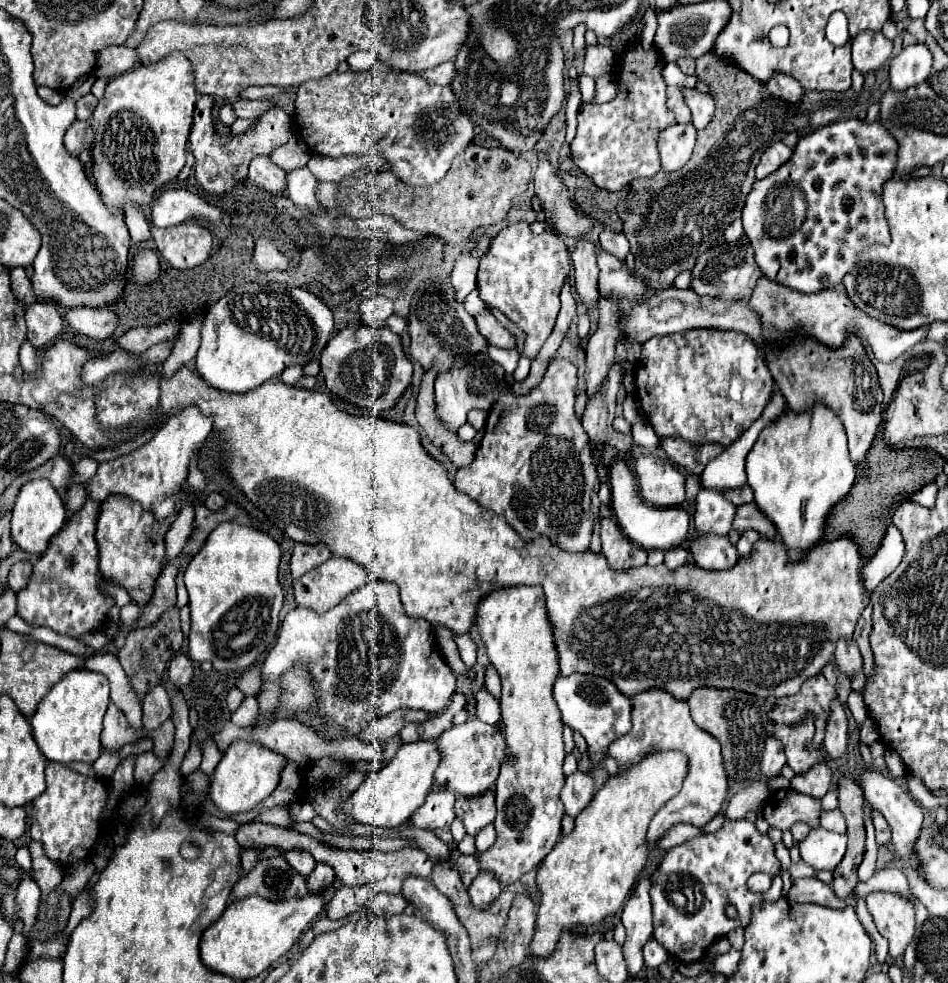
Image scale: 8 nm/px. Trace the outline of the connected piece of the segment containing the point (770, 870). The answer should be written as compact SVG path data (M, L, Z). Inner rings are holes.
M749 820L725 822L715 834L701 834L675 846L651 874L649 896L653 904L653 938L681 962L701 960L717 938L749 922L751 906L755 902L777 902L781 898L783 880L779 868L775 844ZM755 872L773 874L767 892L759 894L749 890L747 880ZM727 900L737 908L737 918L725 916Z

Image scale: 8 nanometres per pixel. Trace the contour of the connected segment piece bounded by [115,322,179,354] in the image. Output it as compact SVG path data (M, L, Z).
M177 322L159 324L159 326L153 326L153 328L135 328L135 330L129 330L125 336L117 338L115 346L123 348L127 352L133 352L133 354L141 354L149 346L163 342L163 340L169 340L171 336L175 336L177 330L179 330Z

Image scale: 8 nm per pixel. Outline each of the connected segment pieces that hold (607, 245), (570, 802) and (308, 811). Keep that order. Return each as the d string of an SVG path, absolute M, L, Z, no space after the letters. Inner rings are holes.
M605 226L603 232L599 234L599 244L601 244L603 250L613 252L617 258L623 258L623 260L625 260L627 252L629 252L629 242L625 240L623 232L615 232L609 226Z
M575 772L565 778L565 786L561 790L561 802L565 804L565 814L577 816L594 796L593 776L589 772Z
M297 802L291 808L291 816L295 818L295 822L309 822L309 820L315 818L315 806L311 806L309 802L305 802L305 804Z

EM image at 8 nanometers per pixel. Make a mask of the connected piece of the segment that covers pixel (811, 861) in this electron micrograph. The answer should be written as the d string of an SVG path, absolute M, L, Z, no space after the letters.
M815 828L799 842L801 858L813 870L835 870L843 860L847 848L847 834L837 834L825 828Z

